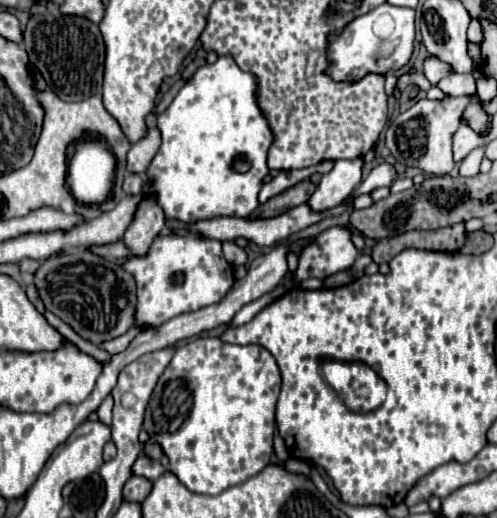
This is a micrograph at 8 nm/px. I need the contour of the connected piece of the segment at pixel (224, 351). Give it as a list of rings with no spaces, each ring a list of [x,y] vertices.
[[[199,337],[181,345],[157,387],[145,411],[145,431],[169,457],[169,471],[193,493],[219,495],[227,487],[239,485],[265,469],[273,455],[275,403],[279,399],[281,375],[273,355],[261,345],[231,345],[219,337]]]

